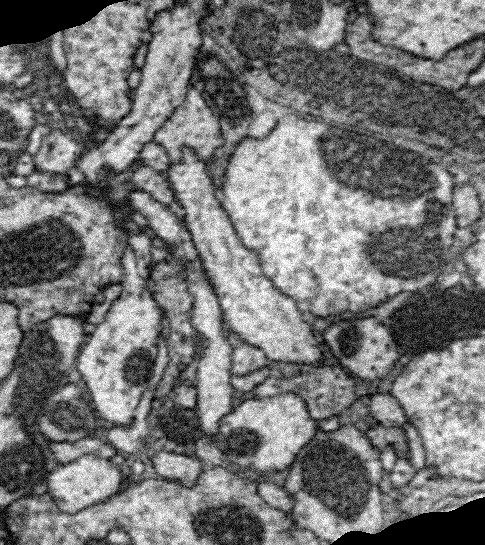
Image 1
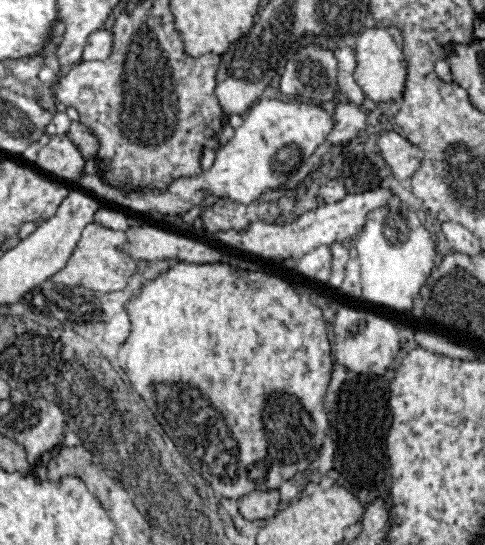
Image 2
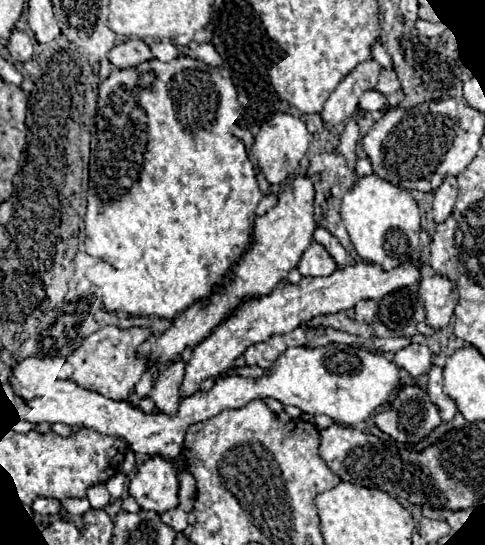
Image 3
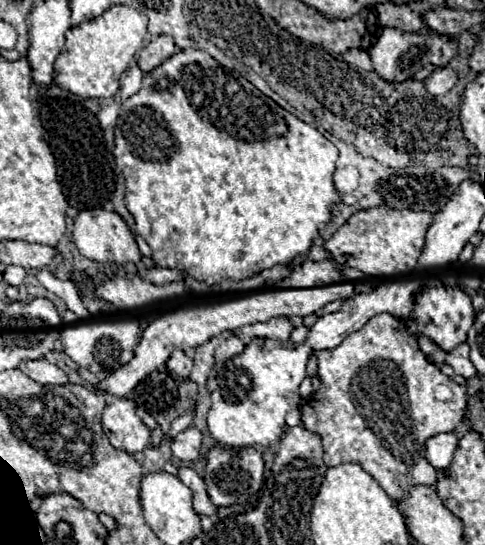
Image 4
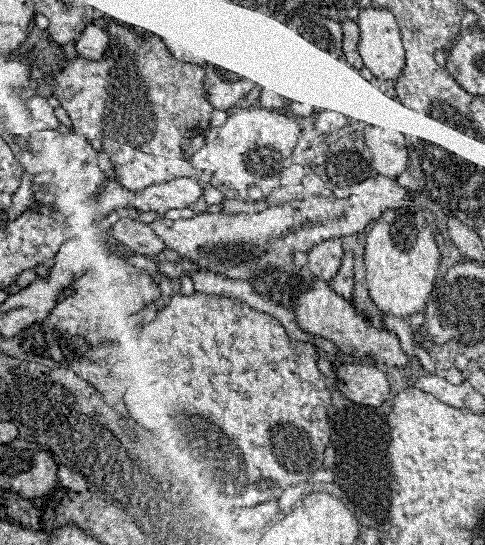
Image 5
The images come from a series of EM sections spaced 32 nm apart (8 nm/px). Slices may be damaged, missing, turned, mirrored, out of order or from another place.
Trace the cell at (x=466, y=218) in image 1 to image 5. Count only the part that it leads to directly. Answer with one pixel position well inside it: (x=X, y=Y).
(x=257, y=517)

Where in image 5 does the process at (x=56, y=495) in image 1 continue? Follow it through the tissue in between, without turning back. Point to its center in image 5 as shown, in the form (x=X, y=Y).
(x=382, y=52)

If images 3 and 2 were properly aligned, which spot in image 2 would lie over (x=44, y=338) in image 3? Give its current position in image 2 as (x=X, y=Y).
(x=34, y=307)

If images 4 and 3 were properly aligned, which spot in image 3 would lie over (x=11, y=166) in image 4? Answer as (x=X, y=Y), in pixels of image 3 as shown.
(x=303, y=7)

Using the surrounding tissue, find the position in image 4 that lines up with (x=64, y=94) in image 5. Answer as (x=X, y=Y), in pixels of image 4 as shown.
(x=447, y=390)

